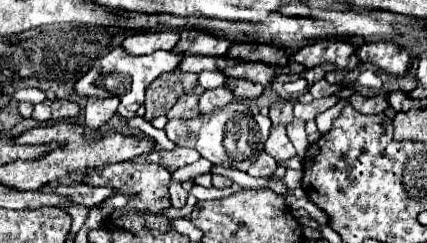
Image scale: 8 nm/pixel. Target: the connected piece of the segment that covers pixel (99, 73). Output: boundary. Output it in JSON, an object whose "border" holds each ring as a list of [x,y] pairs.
{"border":[[[114,48],[112,52],[108,52],[106,56],[98,58],[94,62],[94,66],[74,84],[74,92],[78,96],[86,96],[86,98],[118,96],[120,98],[118,114],[124,118],[132,118],[132,116],[136,116],[136,110],[144,104],[146,86],[150,82],[154,82],[160,74],[174,70],[180,60],[182,60],[182,56],[172,54],[172,52],[154,52],[150,56],[130,56],[122,48]]]}

